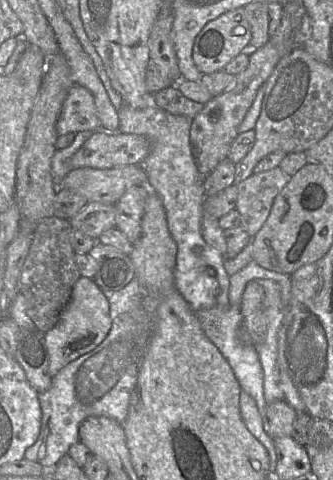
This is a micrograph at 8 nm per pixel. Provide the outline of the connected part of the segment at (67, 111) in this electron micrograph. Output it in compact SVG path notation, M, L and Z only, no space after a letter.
M73 85L56 122L57 135L99 130L102 128L92 93L87 88Z

